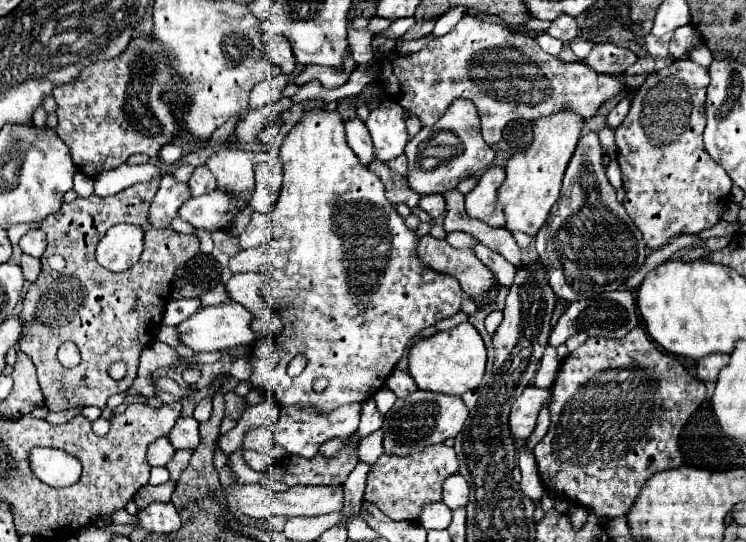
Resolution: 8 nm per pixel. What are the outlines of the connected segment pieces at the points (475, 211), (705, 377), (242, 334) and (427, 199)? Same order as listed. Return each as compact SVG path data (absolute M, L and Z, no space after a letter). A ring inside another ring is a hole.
M491 166L483 172L475 184L475 188L465 196L465 210L471 218L479 218L491 226L503 226L503 208L497 202L497 188L505 180L505 170L499 166Z
M713 354L709 358L703 358L701 362L697 362L697 378L703 382L715 382L717 374L721 372L721 368L725 368L729 362L729 358L725 354Z
M231 302L231 304L219 304L219 306L207 306L197 310L193 316L189 316L187 320L183 320L181 324L177 324L177 336L179 342L195 352L225 352L231 346L237 344L253 344L255 342L255 334L251 332L249 324L251 324L253 316L249 314L249 310L245 310L241 304Z
M441 194L423 196L421 202L419 202L419 208L425 210L433 220L437 220L437 218L443 216L443 212L445 212L445 198L443 198Z

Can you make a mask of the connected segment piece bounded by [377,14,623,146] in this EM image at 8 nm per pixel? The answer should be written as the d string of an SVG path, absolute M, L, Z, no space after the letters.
M465 14L449 34L435 38L427 48L413 54L393 54L393 58L385 58L377 70L377 76L391 98L407 112L413 112L423 122L423 126L433 126L455 98L473 100L481 116L483 138L489 146L501 140L501 130L509 120L525 118L533 122L535 118L551 116L563 108L573 110L583 118L591 118L605 100L623 88L623 84L611 76L597 74L583 62L563 62L559 56L547 54L541 50L541 46L537 46L537 40L527 34L513 32L507 26L483 22L471 14Z

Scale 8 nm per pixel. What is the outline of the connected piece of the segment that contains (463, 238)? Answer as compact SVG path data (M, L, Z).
M449 232L445 236L445 242L449 242L449 246L453 248L471 248L477 240L465 232Z

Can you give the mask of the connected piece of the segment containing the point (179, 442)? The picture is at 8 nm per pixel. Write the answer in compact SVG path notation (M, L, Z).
M179 418L177 424L173 426L173 430L169 432L169 440L177 450L179 448L195 450L201 444L199 422L195 418Z

